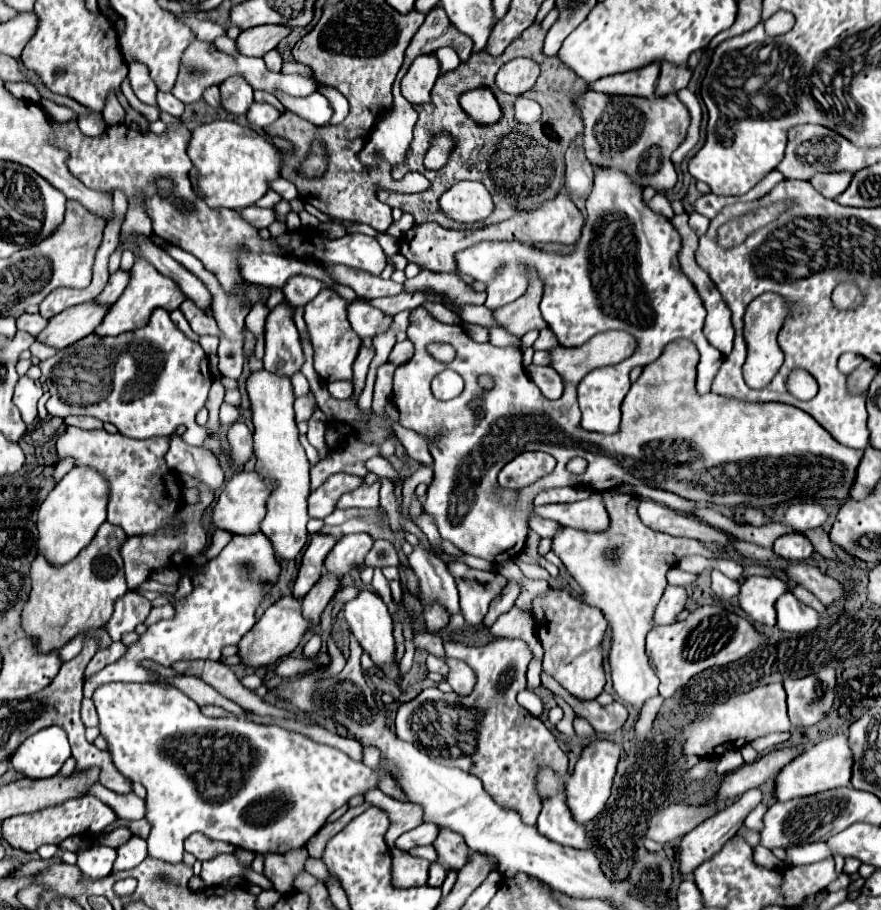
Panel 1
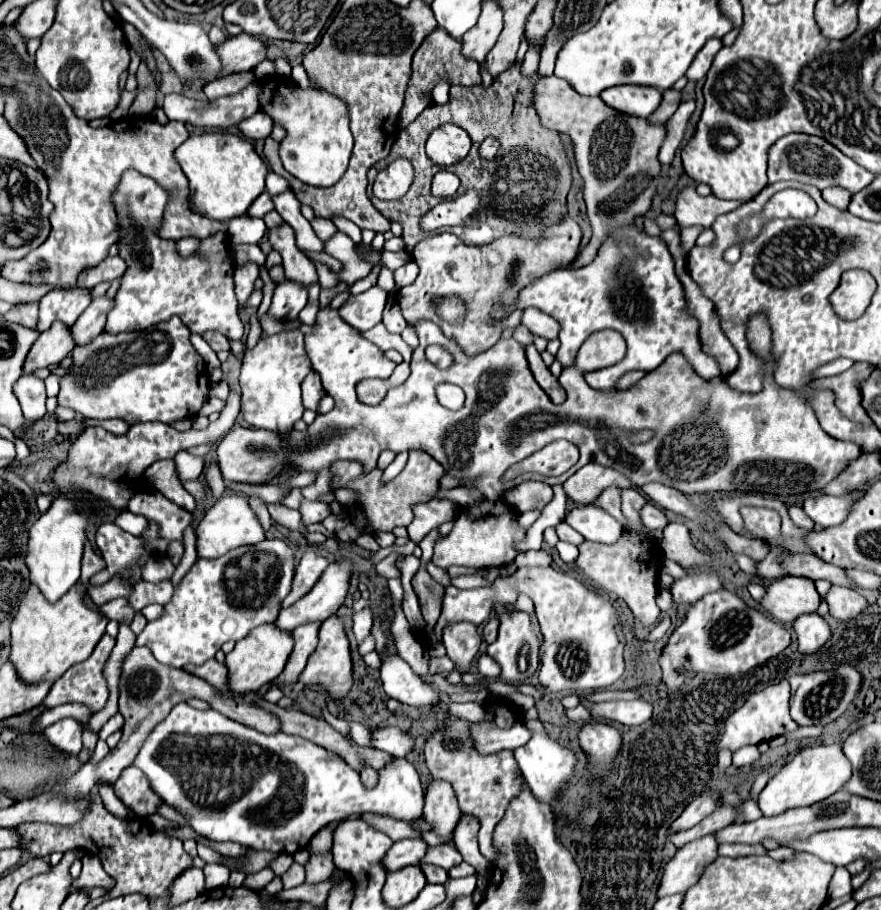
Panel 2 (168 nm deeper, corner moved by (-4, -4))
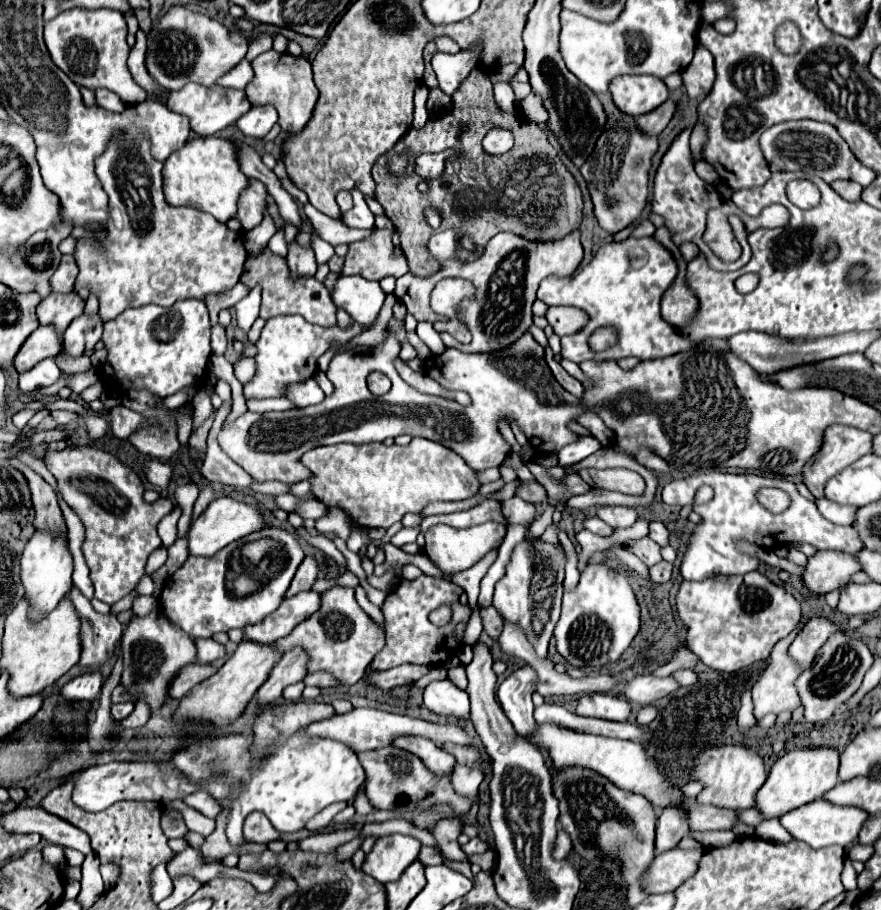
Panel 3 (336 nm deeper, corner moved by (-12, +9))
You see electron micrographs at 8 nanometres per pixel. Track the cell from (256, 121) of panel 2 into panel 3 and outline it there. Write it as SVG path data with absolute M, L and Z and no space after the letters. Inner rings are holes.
M264 104L264 106L252 106L238 122L236 126L252 138L264 138L272 126L278 122L278 112L274 106Z

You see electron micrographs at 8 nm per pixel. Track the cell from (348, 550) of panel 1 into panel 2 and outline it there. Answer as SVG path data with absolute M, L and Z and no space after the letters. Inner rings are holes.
M348 559L330 563L320 581L316 583L316 589L312 589L308 597L302 597L300 601L296 601L296 605L280 611L276 627L292 633L298 625L310 621L324 621L330 615L334 615L338 607L344 603L344 597L348 593L350 573L352 563Z

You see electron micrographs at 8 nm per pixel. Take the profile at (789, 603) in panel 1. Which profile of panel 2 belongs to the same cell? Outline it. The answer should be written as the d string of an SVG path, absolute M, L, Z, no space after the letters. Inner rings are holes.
M818 613L800 615L794 621L794 631L798 635L798 651L800 653L816 653L832 637L830 625Z

